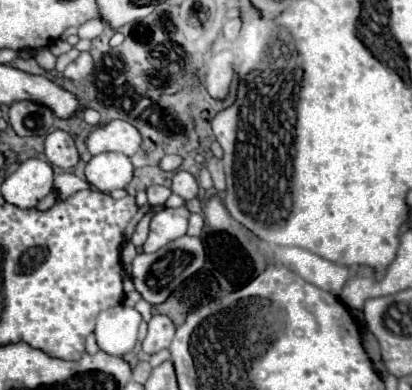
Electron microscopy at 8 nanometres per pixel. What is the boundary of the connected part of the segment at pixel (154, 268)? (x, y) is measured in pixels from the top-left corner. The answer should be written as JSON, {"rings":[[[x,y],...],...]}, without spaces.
{"rings":[[[182,236],[166,244],[154,254],[144,254],[144,252],[138,254],[132,262],[132,282],[140,292],[140,296],[152,306],[156,306],[156,304],[162,304],[186,278],[198,272],[204,266],[204,258],[206,258],[206,252],[204,252],[202,240],[192,236]]]}

